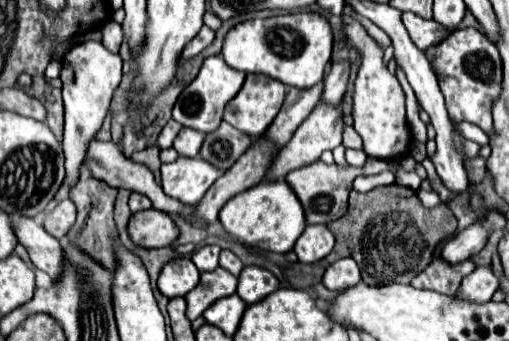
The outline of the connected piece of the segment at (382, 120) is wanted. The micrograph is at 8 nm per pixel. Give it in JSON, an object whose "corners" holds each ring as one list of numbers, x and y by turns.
{"corners":[[343,16,343,30,347,34,347,40,355,44,363,54,363,62,355,80,355,94,353,94,353,120,355,120,353,126,357,134,363,138,363,150,367,156,381,160,393,160,405,156,411,144,411,132,405,118,403,88,399,80,383,64,383,50,377,46,377,42,365,32,365,28,359,22,355,22,349,16]]}

